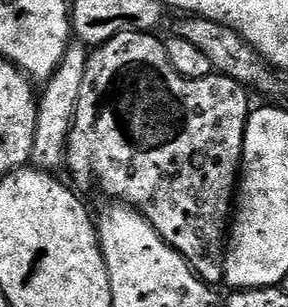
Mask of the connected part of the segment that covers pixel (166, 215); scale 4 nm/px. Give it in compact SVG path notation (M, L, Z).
M143 31L142 33L118 33L118 37L110 37L102 46L95 48L88 56L86 73L82 77L82 93L78 97L76 118L72 128L72 137L68 140L67 170L76 174L76 179L84 183L91 177L92 171L100 182L100 187L111 198L123 201L144 214L151 221L162 238L178 252L199 279L213 285L224 283L224 253L226 250L226 236L230 231L230 220L234 214L234 196L238 191L238 180L242 175L244 162L244 134L248 124L250 106L248 107L249 92L238 81L225 75L211 74L201 79L187 79L174 73L174 65L166 57L165 40L155 39L155 34Z

